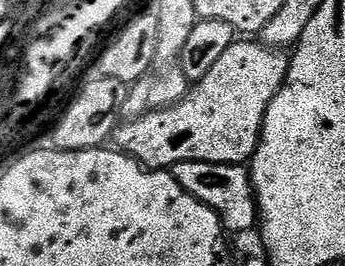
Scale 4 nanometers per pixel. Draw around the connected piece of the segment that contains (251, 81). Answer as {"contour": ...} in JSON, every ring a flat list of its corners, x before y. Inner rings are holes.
{"contour":[[237,40,222,52,222,56,206,72,200,82,189,89,186,97,161,110,150,112,141,118,124,120,114,131,114,146,121,154,128,154,141,166,150,170,171,171,183,162,209,162,210,164,230,164,238,166,247,163,260,143,260,133,266,112,284,87,288,79,290,58,285,51,272,50,256,40]]}

